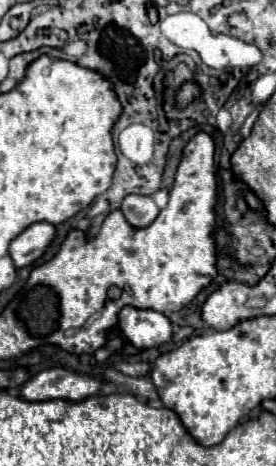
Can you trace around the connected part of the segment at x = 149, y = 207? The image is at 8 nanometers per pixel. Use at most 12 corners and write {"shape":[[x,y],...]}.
{"shape":[[150,196],[124,198],[120,210],[136,230],[160,212]]}

